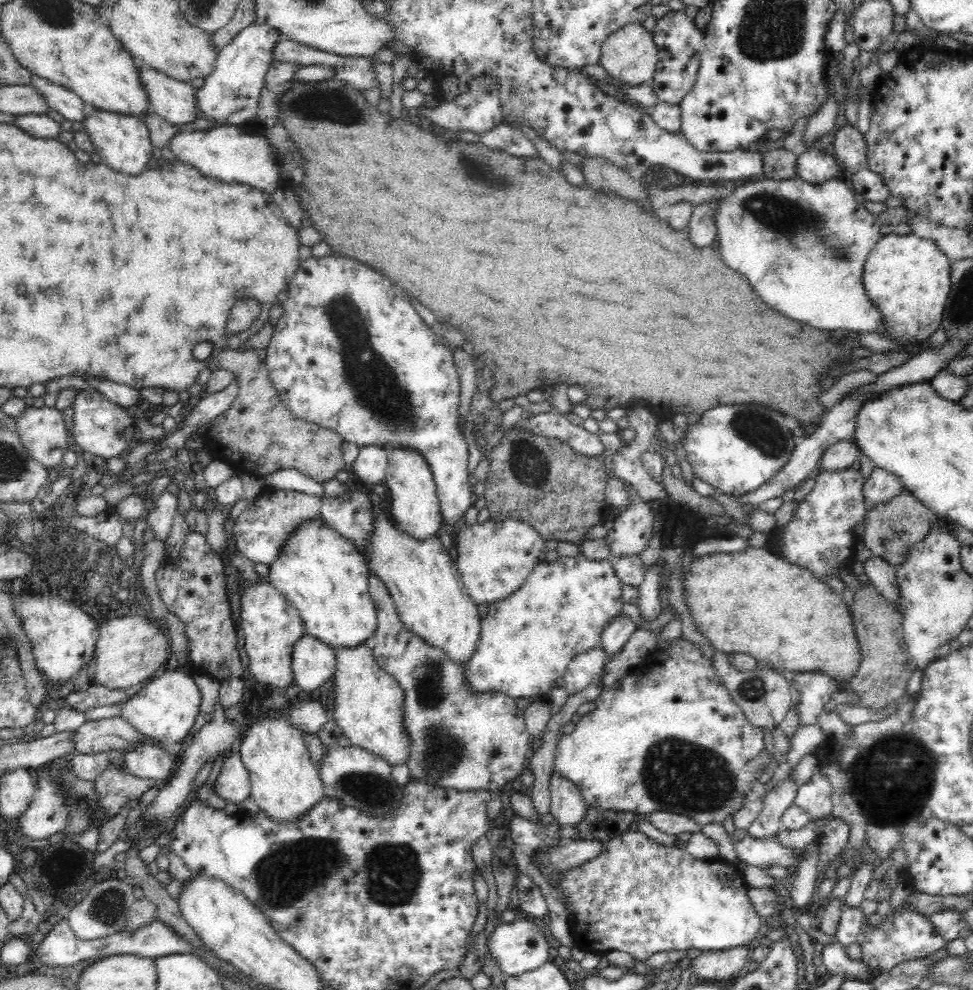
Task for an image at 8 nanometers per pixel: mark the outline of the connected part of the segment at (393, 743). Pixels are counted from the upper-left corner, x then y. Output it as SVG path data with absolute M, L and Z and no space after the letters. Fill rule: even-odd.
M362 642L356 647L339 647L335 650L335 670L332 674L334 701L332 720L341 730L342 736L349 738L352 746L370 751L373 755L386 759L388 764L404 764L408 754L408 737L403 732L403 691L385 670L376 663L374 652Z

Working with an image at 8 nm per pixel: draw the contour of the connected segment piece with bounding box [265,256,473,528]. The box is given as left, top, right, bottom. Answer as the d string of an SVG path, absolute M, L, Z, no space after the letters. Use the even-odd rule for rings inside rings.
M325 256L322 258L309 257L306 261L300 262L300 266L294 278L287 286L287 300L283 304L283 316L277 322L269 346L266 348L266 362L269 378L273 382L279 397L290 409L296 418L317 424L324 428L333 430L344 441L351 442L359 448L375 445L382 447L386 442L392 442L395 448L414 449L426 458L429 462L432 474L437 486L437 497L442 515L442 525L458 526L462 524L467 510L473 506L472 503L472 480L468 475L468 446L464 435L458 429L458 406L460 404L460 385L458 375L454 370L454 358L452 352L446 350L442 344L438 344L438 338L430 328L424 324L424 320L418 316L418 312L412 308L410 298L394 286L388 278L380 276L372 268L350 260L342 256Z

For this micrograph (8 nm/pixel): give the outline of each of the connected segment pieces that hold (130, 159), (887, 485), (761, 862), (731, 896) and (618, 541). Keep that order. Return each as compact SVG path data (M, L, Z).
M86 106L82 124L83 131L90 137L92 147L100 156L102 164L128 175L138 175L147 170L146 163L152 154L152 145L150 145L148 127L142 119Z
M874 467L870 478L864 481L863 493L870 505L889 503L896 495L905 490L901 480L895 474Z
M747 836L734 843L733 847L736 861L761 869L770 868L770 866L786 868L786 866L802 861L800 851L794 853L791 849L782 847L774 837L760 840Z
M635 827L632 830L617 836L605 843L605 847L600 856L583 862L580 866L574 866L572 870L563 872L552 872L552 874L543 874L550 885L557 890L556 898L560 901L566 910L568 910L568 920L571 931L574 935L574 946L580 948L588 957L592 954L605 955L608 952L626 952L632 958L637 958L639 961L646 962L650 956L657 952L672 952L672 951L686 951L689 948L696 948L696 950L721 951L727 948L734 948L737 946L750 945L755 943L756 934L758 934L760 926L764 924L763 919L758 916L754 907L750 903L750 899L746 895L749 886L745 883L743 872L732 867L729 863L715 859L714 861L704 860L701 861L696 857L691 857L685 848L678 848L674 845L666 846L658 843L656 840L651 839L638 831Z
M636 501L614 518L613 529L605 537L610 560L639 555L652 534L652 509L650 505Z

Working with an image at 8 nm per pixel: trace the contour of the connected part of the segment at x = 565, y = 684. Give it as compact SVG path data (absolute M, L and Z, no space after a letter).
M600 643L594 649L578 654L567 666L561 682L562 687L569 695L576 695L586 690L594 678L602 674L607 660L608 657Z

